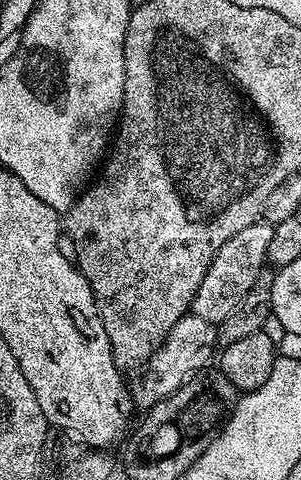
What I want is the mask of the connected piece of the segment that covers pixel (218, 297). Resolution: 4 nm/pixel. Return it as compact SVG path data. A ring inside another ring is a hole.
M256 223L245 227L245 231L237 231L221 251L209 263L209 271L205 271L205 279L201 279L201 287L197 287L195 304L193 306L194 316L205 319L212 323L224 321L245 299L245 295L254 287L255 282L259 280L259 274L264 272L265 262L267 261L267 252L269 251L269 239L273 239L273 228L266 223Z

